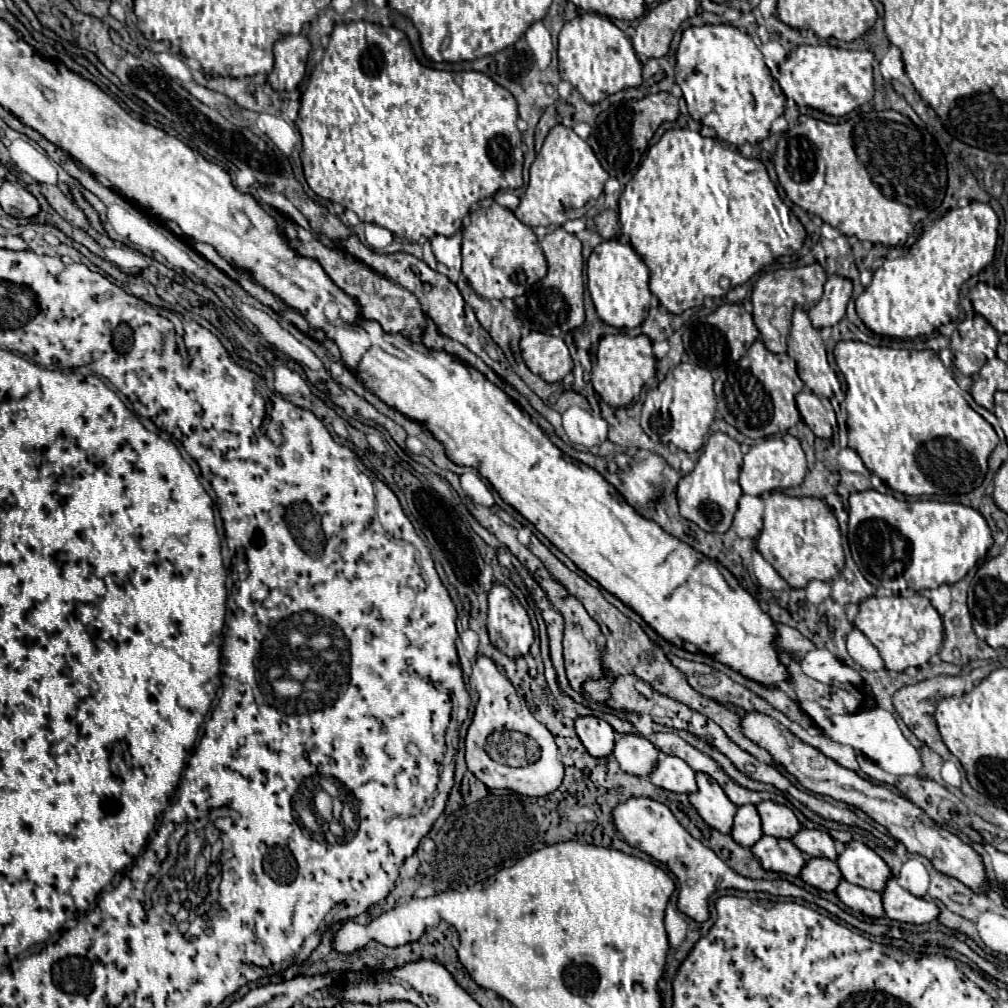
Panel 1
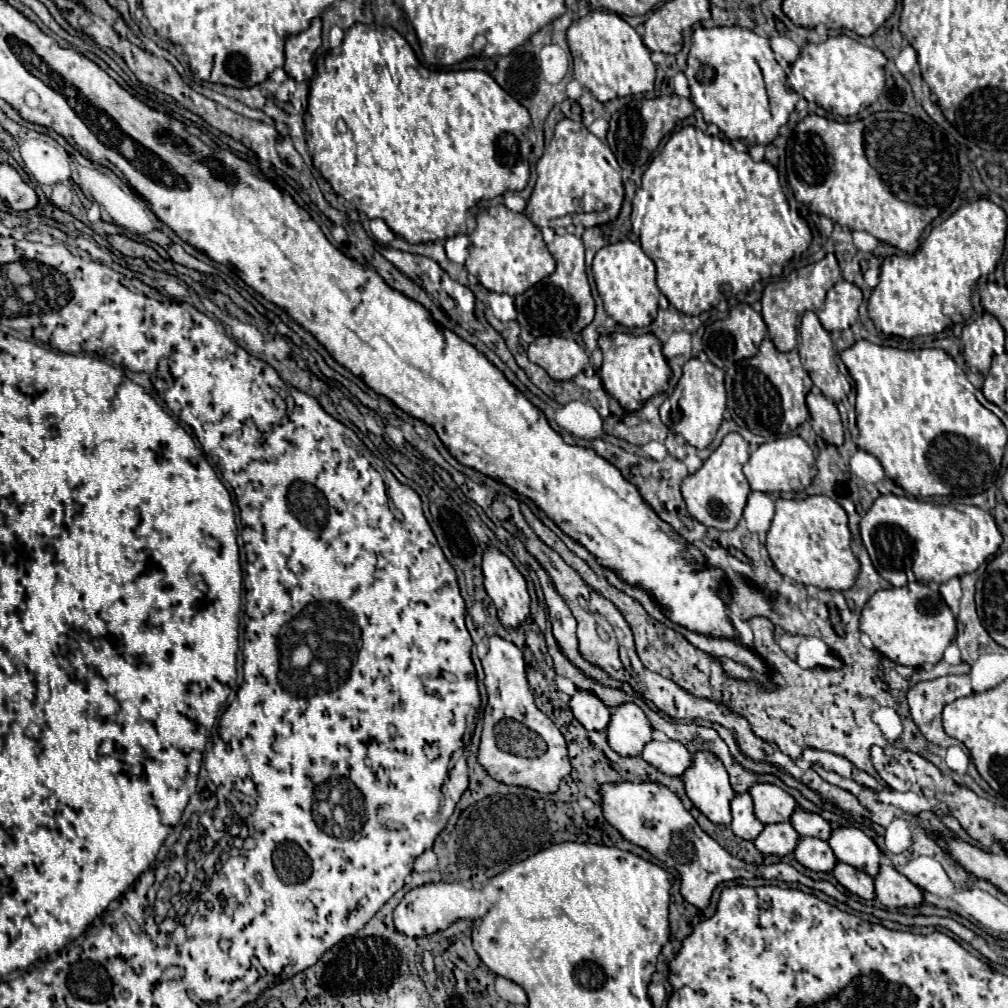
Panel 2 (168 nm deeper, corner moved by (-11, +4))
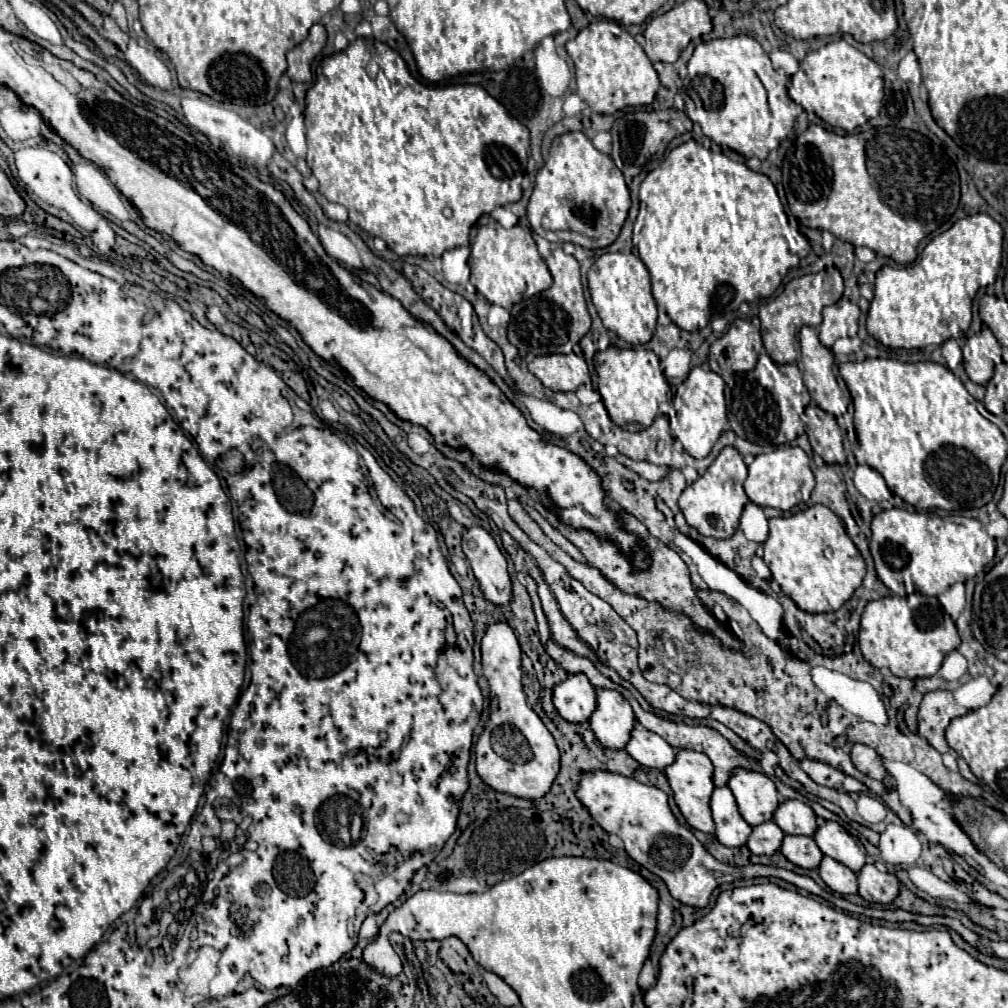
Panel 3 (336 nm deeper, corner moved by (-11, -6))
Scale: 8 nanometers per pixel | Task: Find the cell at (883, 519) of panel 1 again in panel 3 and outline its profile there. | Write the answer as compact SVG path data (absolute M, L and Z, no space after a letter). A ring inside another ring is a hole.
M888 509L872 521L870 551L876 573L890 591L906 595L905 583L912 582L915 592L940 595L950 585L976 577L994 559L996 543L988 537L984 525L974 518Z

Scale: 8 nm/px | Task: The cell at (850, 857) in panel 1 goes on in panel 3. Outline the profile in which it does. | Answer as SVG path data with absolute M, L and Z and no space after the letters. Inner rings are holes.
M826 821L824 825L820 825L814 831L812 839L824 855L850 867L854 873L858 873L866 863L864 845L854 839L848 831L844 831L844 827L840 827L836 821Z

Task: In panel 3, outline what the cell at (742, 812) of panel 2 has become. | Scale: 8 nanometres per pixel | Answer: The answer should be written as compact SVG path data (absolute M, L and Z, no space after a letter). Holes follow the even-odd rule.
M716 787L710 799L712 819L716 823L716 839L726 847L742 847L752 833L752 827L738 813L734 795L728 787Z

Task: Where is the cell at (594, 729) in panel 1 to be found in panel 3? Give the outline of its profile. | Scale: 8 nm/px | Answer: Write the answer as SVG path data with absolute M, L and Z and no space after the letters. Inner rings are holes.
M574 673L554 687L552 703L566 721L584 723L596 709L596 689L584 673Z

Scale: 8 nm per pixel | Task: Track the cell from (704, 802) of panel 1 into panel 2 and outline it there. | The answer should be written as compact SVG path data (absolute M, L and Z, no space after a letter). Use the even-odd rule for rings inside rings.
M698 751L692 757L694 757L694 765L682 775L682 781L686 785L686 795L712 823L730 825L732 811L728 809L728 801L732 801L734 789L730 785L730 779L728 779L728 773L726 773L722 761L714 753L708 753L708 751Z

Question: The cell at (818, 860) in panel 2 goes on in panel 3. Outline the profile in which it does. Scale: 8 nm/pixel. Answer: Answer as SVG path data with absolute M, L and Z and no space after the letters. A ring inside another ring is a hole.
M784 835L780 853L798 867L816 869L822 859L822 851L816 847L812 837L804 835Z

